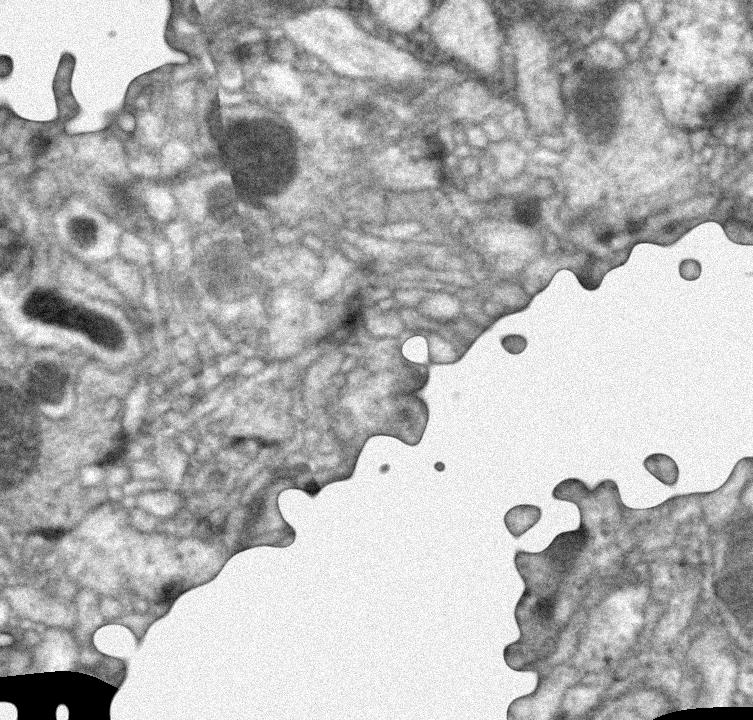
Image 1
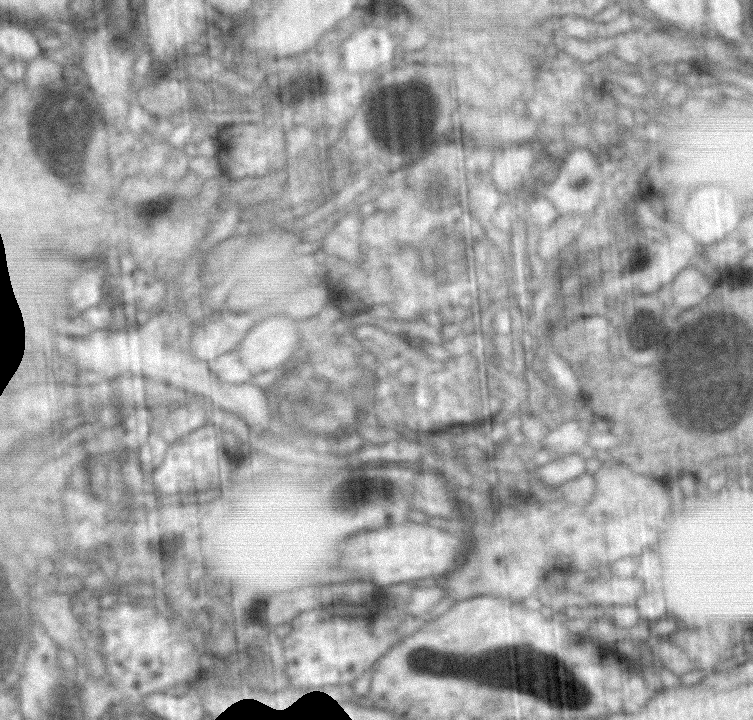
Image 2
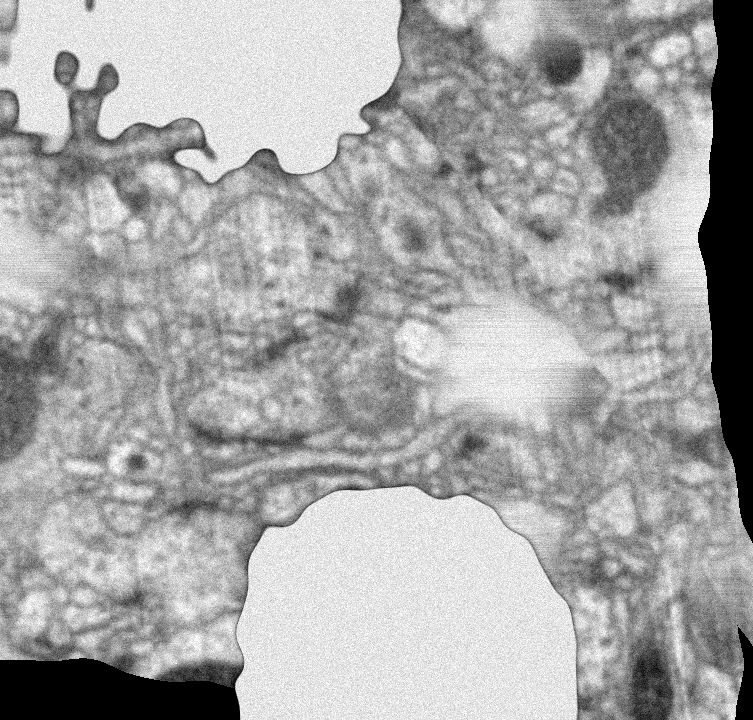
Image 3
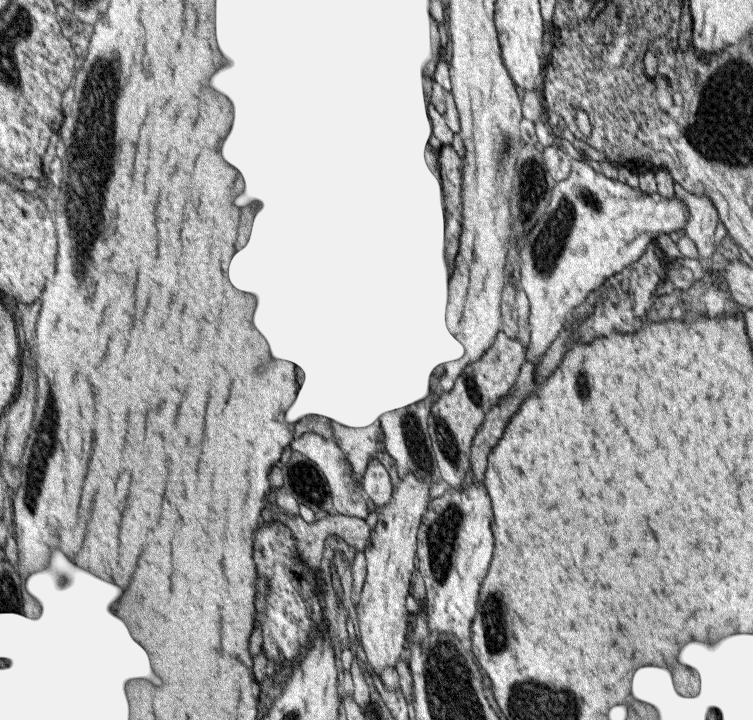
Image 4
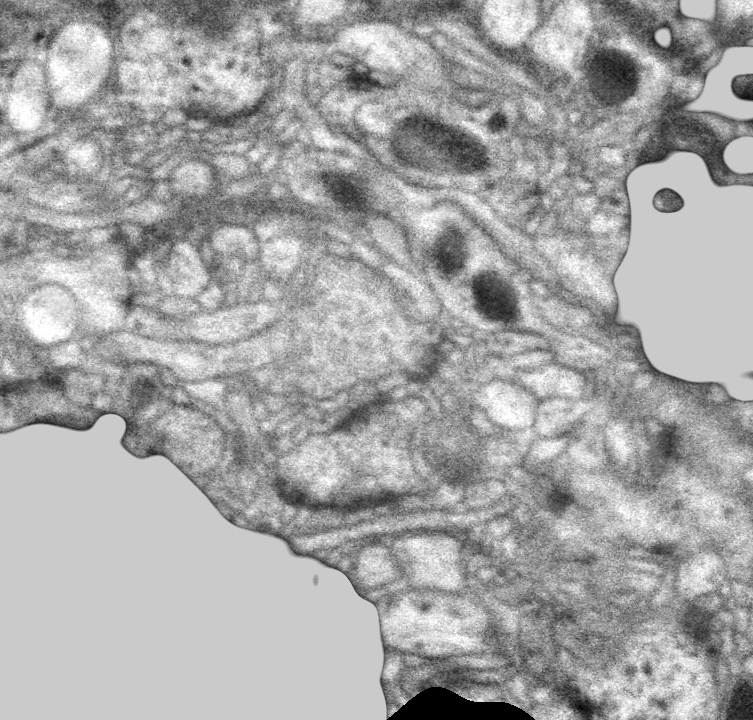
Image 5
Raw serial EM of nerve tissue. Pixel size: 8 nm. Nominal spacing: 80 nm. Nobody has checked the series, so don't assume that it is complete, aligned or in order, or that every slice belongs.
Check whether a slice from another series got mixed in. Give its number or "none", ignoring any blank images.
4

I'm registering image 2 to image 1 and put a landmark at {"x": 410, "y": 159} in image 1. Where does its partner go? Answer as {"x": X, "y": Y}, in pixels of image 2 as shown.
{"x": 253, "y": 148}

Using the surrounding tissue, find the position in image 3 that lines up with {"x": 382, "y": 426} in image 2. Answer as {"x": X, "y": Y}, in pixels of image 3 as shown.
{"x": 313, "y": 434}

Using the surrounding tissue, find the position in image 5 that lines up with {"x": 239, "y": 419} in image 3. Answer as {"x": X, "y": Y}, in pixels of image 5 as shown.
{"x": 325, "y": 486}

